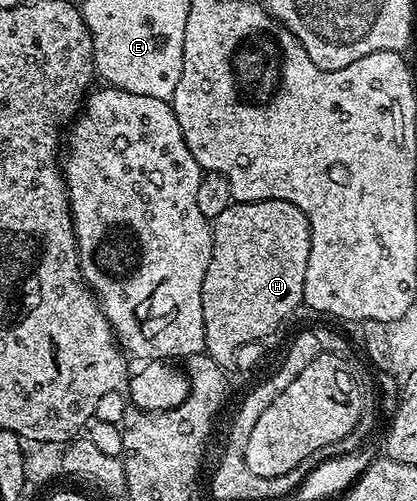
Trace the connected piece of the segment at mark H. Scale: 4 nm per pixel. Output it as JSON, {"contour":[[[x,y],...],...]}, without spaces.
{"contour":[[[259,200],[245,204],[233,202],[211,225],[210,266],[206,266],[206,278],[202,278],[204,346],[214,362],[228,370],[232,363],[237,363],[240,347],[267,341],[267,336],[278,331],[280,323],[304,304],[306,262],[310,262],[310,222],[306,214],[290,202]]]}

